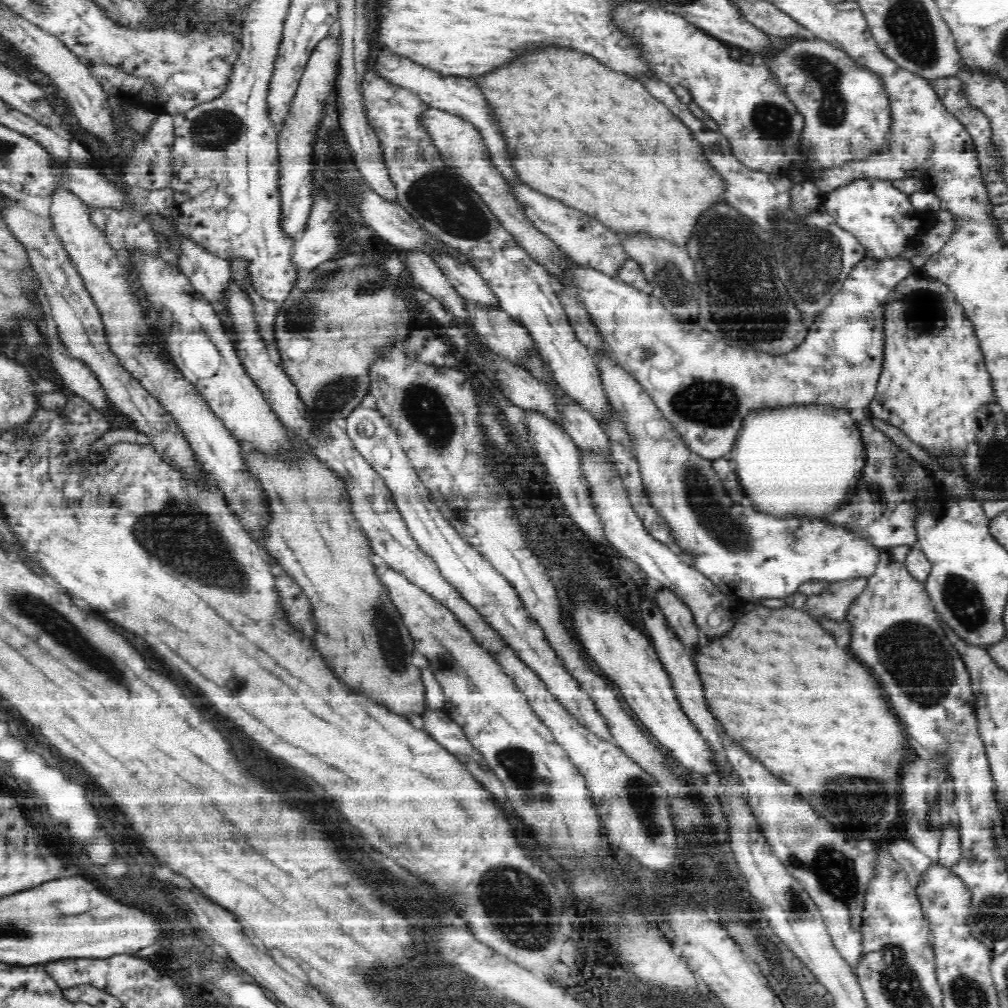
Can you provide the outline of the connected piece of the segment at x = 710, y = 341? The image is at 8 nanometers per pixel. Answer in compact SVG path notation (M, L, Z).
M903 256L881 261L864 258L861 265L852 270L832 304L815 318L803 342L782 354L732 347L702 329L700 323L679 320L652 294L639 292L619 279L608 278L596 270L578 267L578 287L584 299L581 303L608 343L617 365L645 388L658 409L677 427L690 450L715 461L728 457L732 452L750 412L758 414L766 408L790 406L824 406L824 409L842 410L843 413L856 408L867 410L874 399L883 362L883 306L887 295L910 275L911 270L908 259Z

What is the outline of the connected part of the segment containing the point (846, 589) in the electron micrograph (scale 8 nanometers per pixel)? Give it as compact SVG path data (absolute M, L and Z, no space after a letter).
M865 578L831 583L830 588L820 594L806 596L806 610L824 620L846 621L849 608L866 584Z

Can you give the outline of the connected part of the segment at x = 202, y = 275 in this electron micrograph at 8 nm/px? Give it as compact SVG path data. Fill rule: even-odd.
M185 239L184 248L185 258L182 264L182 271L185 272L190 285L195 289L202 298L204 298L215 311L220 321L224 325L226 335L229 337L231 344L237 354L241 352L242 339L240 339L240 333L235 327L235 322L233 322L232 307L230 307L230 295L228 295L228 290L230 290L230 284L232 283L232 274L230 271L230 263L228 260L224 260L214 256L214 254L200 248L196 243Z

